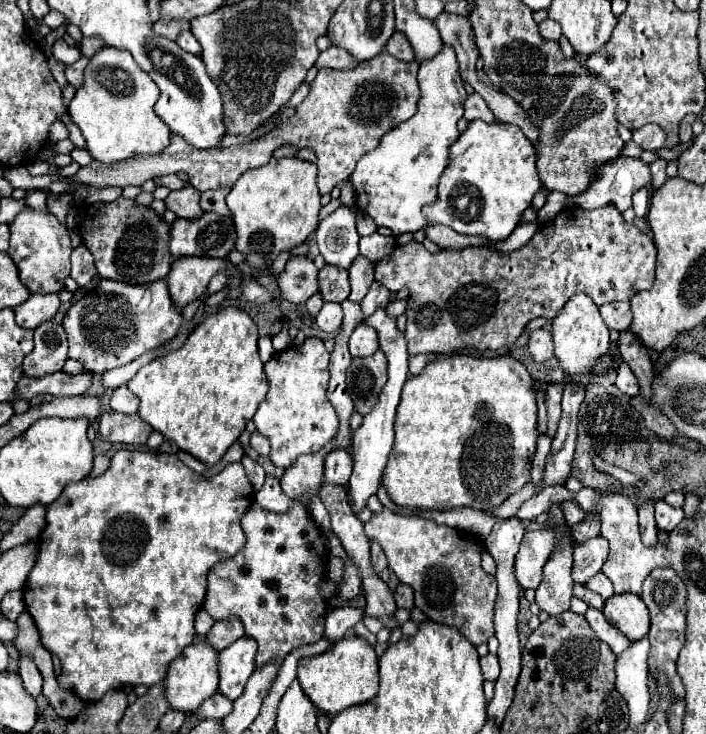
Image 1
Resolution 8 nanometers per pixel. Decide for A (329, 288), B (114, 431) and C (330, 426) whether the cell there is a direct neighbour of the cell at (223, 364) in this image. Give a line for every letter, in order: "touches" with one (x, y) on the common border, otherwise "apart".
A: apart
B: touches (144, 421)
C: touches (266, 393)

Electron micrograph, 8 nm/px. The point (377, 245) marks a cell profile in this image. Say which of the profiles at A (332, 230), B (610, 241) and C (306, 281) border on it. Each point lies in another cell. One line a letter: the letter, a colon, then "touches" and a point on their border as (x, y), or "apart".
A: touches (358, 245)
B: touches (386, 255)
C: apart

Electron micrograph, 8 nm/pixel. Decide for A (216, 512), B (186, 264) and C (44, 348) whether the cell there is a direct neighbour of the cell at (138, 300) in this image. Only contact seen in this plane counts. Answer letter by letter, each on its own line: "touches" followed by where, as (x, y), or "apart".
A: apart
B: touches (170, 296)
C: touches (67, 339)

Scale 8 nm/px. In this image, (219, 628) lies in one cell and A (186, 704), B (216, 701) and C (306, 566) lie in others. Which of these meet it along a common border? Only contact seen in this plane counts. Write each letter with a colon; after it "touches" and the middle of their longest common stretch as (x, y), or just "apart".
A: touches (211, 645)
B: apart
C: touches (238, 618)

